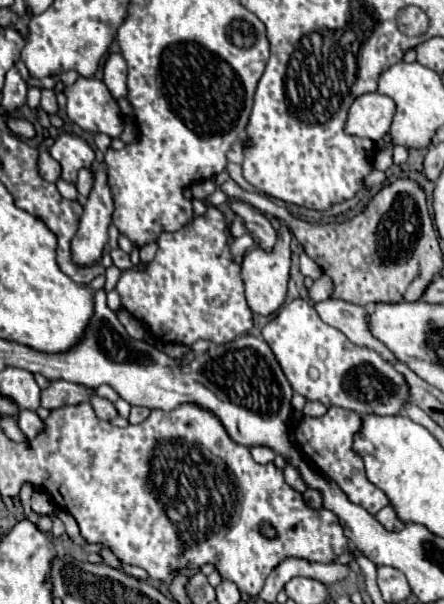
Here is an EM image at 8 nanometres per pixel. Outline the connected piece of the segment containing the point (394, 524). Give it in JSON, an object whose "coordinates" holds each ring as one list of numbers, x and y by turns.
{"coordinates":[[386,505,384,509,380,509,374,517,376,517,388,531,400,531,400,529,404,527,404,523,396,517,396,513,394,513,394,509,392,509,390,505]]}

